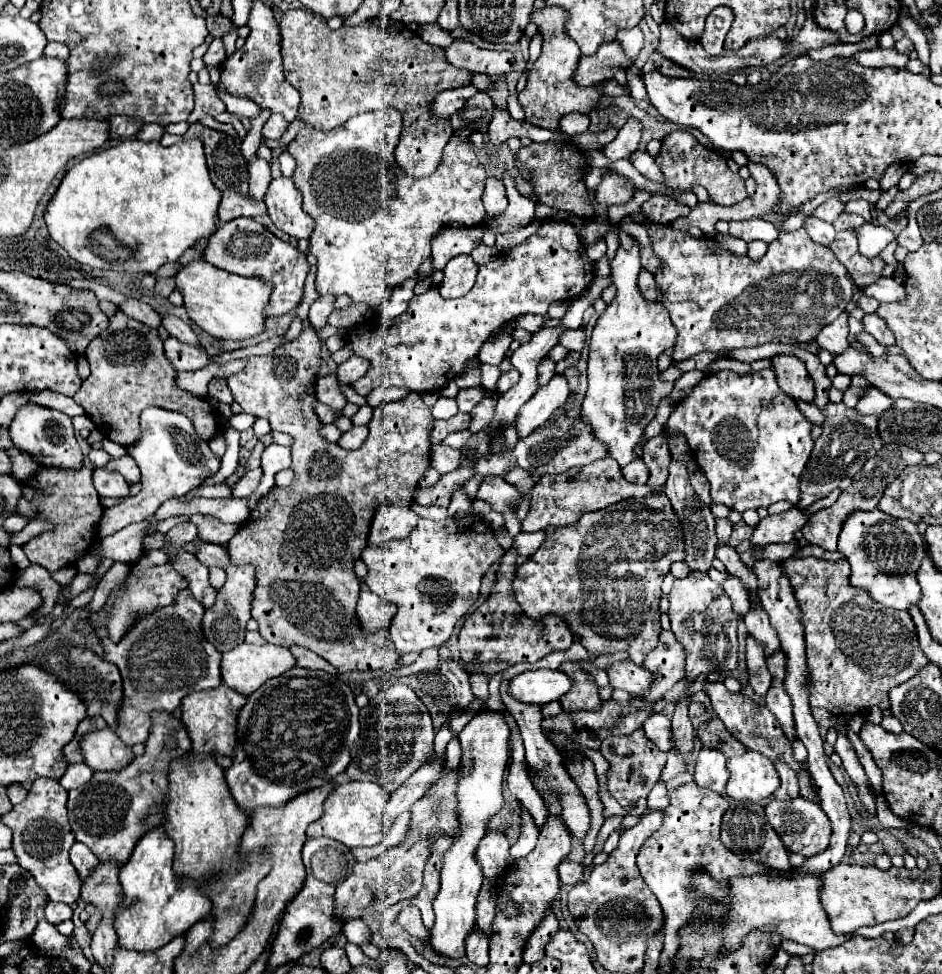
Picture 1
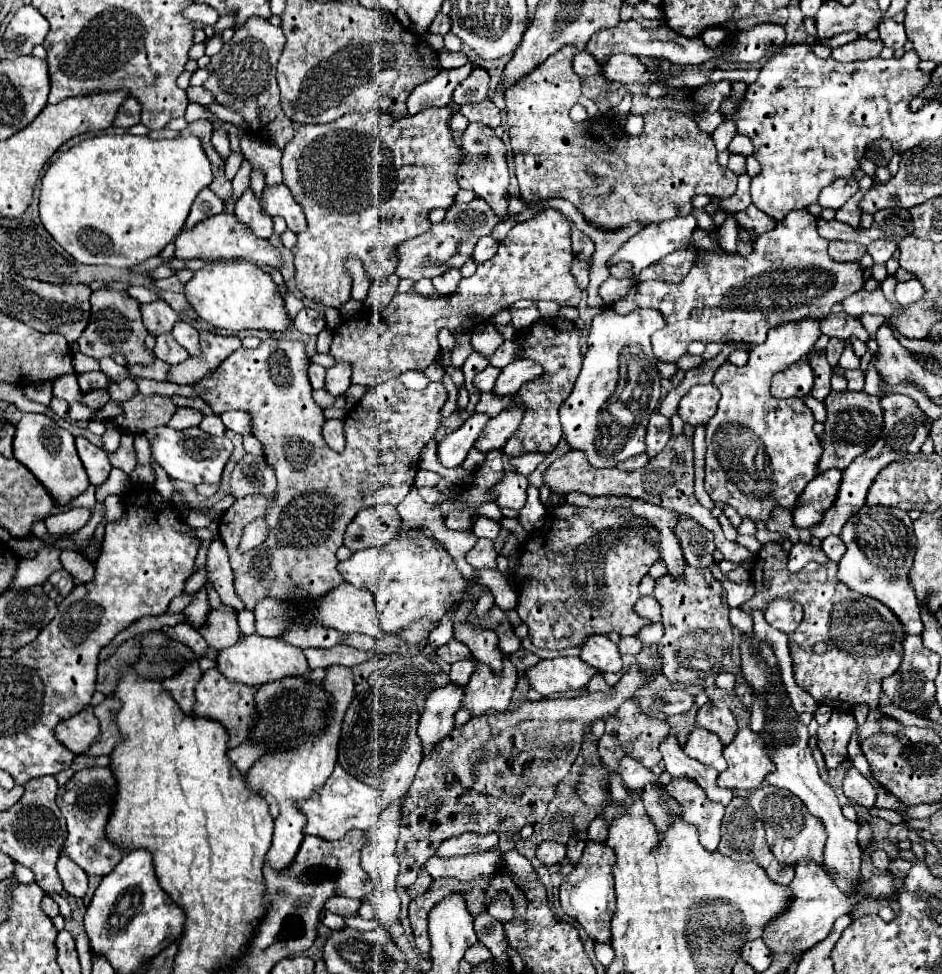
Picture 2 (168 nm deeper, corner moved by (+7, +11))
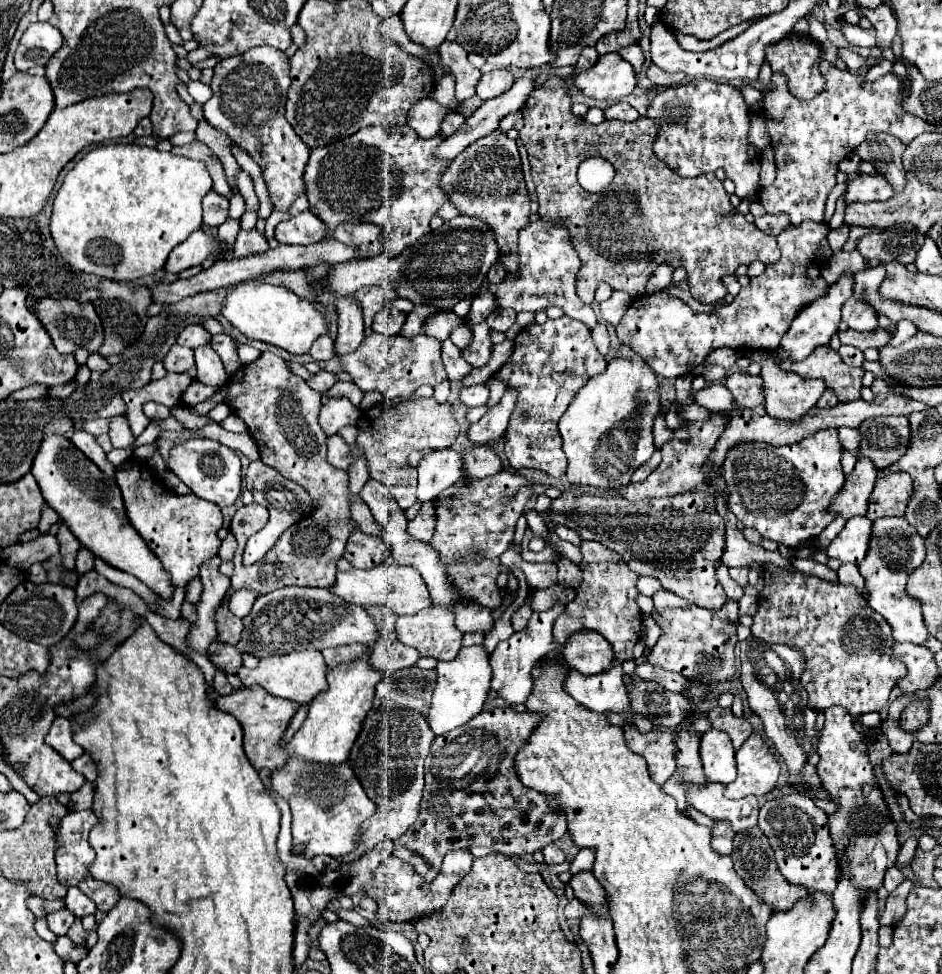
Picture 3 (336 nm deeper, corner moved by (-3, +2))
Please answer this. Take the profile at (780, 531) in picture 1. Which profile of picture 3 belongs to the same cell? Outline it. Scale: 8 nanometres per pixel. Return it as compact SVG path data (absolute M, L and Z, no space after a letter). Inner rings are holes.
M858 459L852 475L846 479L840 495L836 497L836 503L832 503L830 511L834 515L842 515L846 519L854 515L866 515L868 507L868 495L874 489L874 483L878 479L878 467L872 459Z

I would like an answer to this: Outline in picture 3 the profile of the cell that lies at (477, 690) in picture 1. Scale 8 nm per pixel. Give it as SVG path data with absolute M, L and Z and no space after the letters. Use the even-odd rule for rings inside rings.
M282 587L264 597L258 597L254 609L242 619L242 623L242 639L234 647L240 653L250 653L258 659L270 655L286 655L302 649L324 651L326 647L352 643L372 645L380 637L374 619L366 613L364 607L336 599L336 595L332 595L328 589L310 587Z

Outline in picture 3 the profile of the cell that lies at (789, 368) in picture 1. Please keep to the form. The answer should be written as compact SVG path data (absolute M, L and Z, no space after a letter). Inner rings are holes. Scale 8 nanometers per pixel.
M762 351L750 353L750 357L754 361L762 363L762 377L766 379L766 387L764 387L766 401L764 401L764 407L766 407L768 415L774 417L774 419L780 419L780 421L798 421L800 417L804 417L816 405L816 401L822 397L822 393L826 389L822 379L804 379L804 377L792 373L792 371L782 371L776 365L775 360L762 353Z

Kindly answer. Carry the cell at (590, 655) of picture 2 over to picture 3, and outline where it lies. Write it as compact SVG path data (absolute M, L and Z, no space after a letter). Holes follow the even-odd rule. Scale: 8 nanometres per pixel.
M576 631L562 647L562 657L570 669L582 675L594 675L614 661L610 643L596 631Z

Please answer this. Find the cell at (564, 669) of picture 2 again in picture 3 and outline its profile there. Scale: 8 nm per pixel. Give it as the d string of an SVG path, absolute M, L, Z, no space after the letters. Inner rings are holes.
M614 661L610 669L596 675L580 675L578 671L570 671L566 683L566 693L574 697L580 705L598 711L598 713L628 713L628 693L624 691L622 681L622 665Z

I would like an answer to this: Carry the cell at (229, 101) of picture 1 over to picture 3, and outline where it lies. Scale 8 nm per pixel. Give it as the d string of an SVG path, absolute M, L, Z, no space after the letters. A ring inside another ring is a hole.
M190 80L187 83L188 93L196 103L206 103L212 97L210 85L205 85L199 80Z

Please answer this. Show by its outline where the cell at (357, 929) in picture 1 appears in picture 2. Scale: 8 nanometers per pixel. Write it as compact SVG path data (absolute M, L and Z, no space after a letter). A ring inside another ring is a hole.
M338 896L338 898L330 898L330 902L326 902L326 908L328 908L330 912L346 918L346 916L356 916L360 904L362 904L360 900L352 900L352 898L342 898L342 896Z

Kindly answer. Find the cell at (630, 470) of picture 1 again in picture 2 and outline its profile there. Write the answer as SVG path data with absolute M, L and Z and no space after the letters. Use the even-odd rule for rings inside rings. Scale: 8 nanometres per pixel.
M640 454L640 456L634 456L634 458L626 460L626 462L620 462L616 468L618 468L618 470L624 470L624 472L630 472L630 470L638 470L638 468L642 468L646 462L648 462L646 454Z

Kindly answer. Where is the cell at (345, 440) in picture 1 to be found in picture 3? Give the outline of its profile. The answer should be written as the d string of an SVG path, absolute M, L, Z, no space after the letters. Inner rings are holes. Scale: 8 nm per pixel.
M340 435L328 437L328 457L326 459L336 469L348 469L350 463L354 461L350 455L350 447L346 445L346 441Z

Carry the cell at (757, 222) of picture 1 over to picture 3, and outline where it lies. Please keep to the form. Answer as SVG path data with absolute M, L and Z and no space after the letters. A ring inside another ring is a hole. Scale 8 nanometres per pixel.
M780 213L780 215L762 215L754 221L756 227L760 227L760 231L768 233L768 235L780 235L788 225L790 225L790 219L786 213Z

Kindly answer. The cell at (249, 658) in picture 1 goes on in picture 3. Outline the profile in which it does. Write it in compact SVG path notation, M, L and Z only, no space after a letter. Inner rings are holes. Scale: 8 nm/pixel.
M308 649L308 651L294 651L288 655L272 655L268 659L262 659L258 663L258 667L254 667L254 669L242 667L238 671L238 677L242 679L244 687L262 685L268 693L272 693L276 697L284 697L284 699L290 699L296 703L308 703L316 695L324 693L324 689L328 689L326 673L328 673L328 667L324 663L322 653Z

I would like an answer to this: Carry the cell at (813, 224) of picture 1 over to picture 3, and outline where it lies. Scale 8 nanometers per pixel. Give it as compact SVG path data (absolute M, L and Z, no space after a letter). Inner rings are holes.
M886 229L882 233L864 235L858 241L858 251L864 259L878 259L880 263L898 261L902 265L912 265L922 243L924 235L920 235L916 229Z

